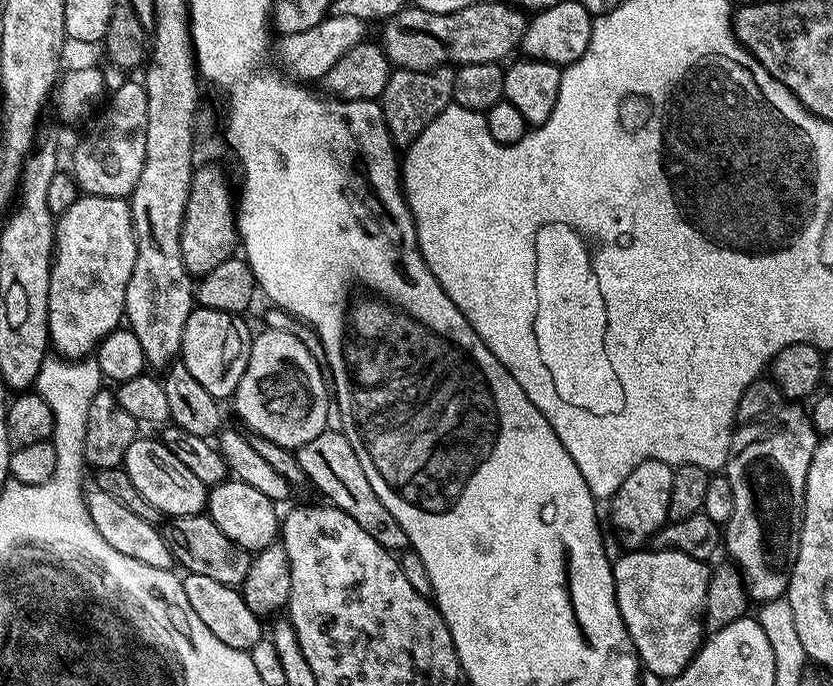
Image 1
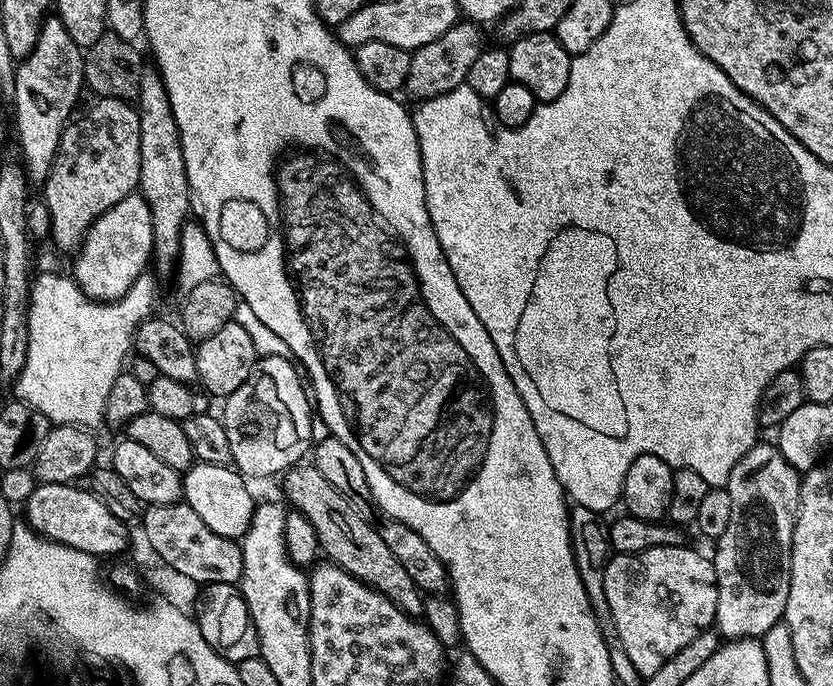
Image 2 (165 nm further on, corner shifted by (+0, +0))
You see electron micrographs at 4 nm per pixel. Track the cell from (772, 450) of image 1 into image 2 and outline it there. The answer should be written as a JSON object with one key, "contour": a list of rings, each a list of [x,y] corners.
{"contour":[[[757,442],[750,451],[738,462],[738,466],[734,466],[734,470],[730,470],[730,478],[726,485],[730,494],[730,526],[726,526],[726,530],[715,541],[716,556],[711,557],[712,565],[716,571],[716,585],[718,586],[718,610],[716,611],[715,627],[718,629],[719,635],[725,641],[763,638],[766,630],[770,630],[770,626],[781,623],[786,610],[786,598],[790,598],[790,570],[792,569],[792,543],[794,542],[794,526],[796,525],[796,515],[800,509],[800,482],[802,476],[797,472],[794,466],[790,466],[786,462],[786,458],[781,454],[779,447],[775,443],[764,444]]]}

